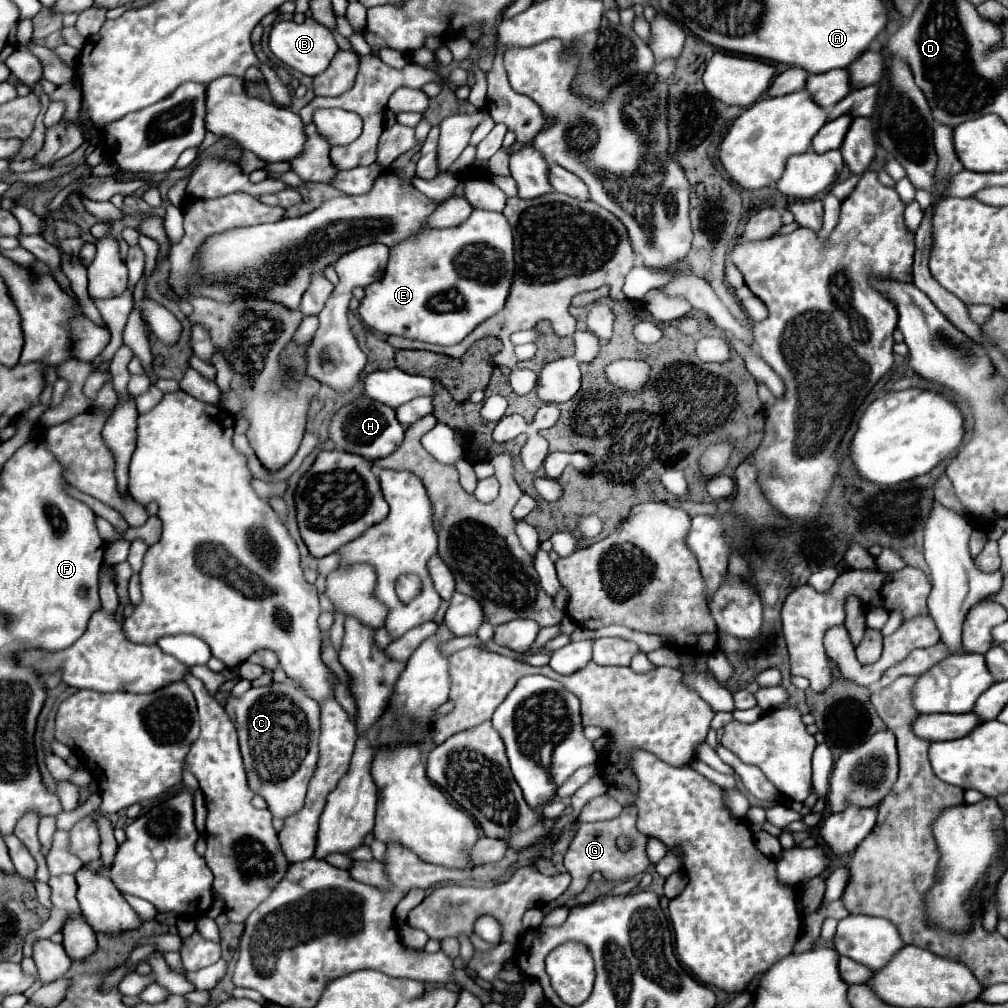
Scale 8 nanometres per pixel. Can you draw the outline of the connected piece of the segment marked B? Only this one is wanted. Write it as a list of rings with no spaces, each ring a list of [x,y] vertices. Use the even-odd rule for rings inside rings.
[[[308,17],[304,23],[294,23],[294,21],[276,23],[272,27],[272,33],[270,33],[270,51],[280,61],[290,65],[292,69],[296,69],[304,75],[316,77],[316,75],[324,73],[324,69],[328,69],[328,65],[332,61],[332,55],[336,55],[340,49],[336,45],[334,33],[328,27],[324,27],[322,23],[318,23],[316,19]]]

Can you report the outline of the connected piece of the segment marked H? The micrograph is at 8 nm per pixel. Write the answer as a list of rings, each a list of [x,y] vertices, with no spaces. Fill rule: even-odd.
[[[360,395],[352,403],[340,407],[334,413],[330,427],[328,427],[328,435],[334,441],[336,449],[356,453],[368,461],[374,461],[374,459],[390,455],[392,451],[398,449],[398,445],[404,439],[404,427],[398,423],[392,407],[382,405],[378,401],[372,401],[366,395]]]

